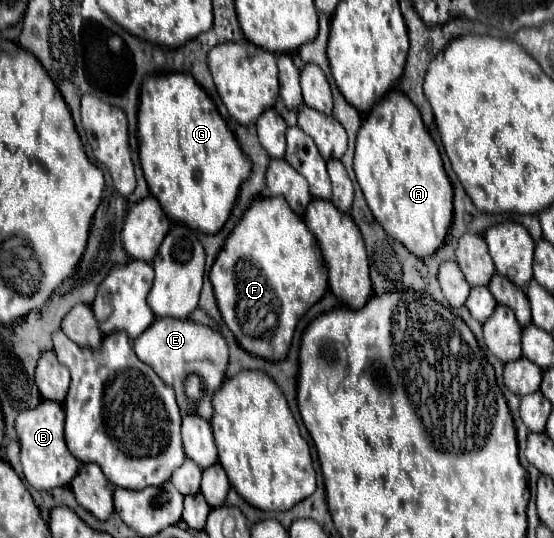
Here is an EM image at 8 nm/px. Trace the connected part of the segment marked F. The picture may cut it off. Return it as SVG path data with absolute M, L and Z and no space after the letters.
M266 196L264 200L252 200L252 204L248 204L210 270L210 282L214 286L222 318L236 336L238 344L254 356L282 360L292 344L296 322L326 292L328 272L320 264L320 252L318 246L314 246L314 234L306 228L304 220L296 216L292 208L288 208L288 202L280 200L280 196Z

